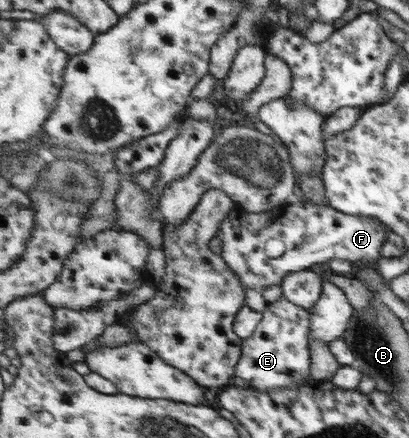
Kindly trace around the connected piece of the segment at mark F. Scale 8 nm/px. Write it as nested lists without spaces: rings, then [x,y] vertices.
[[[297,195],[287,203],[265,212],[250,212],[240,205],[234,207],[229,216],[223,221],[218,238],[222,241],[220,255],[229,266],[241,277],[246,289],[282,285],[283,279],[289,274],[307,270],[313,264],[325,264],[329,260],[341,258],[351,264],[367,261],[377,264],[382,256],[382,246],[390,227],[378,218],[361,215],[345,214],[329,205],[315,204]]]

